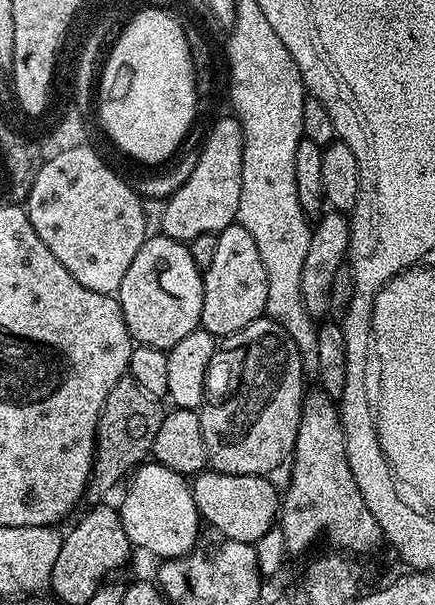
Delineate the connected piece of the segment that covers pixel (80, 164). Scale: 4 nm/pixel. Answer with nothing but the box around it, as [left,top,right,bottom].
[24,144,146,295]

